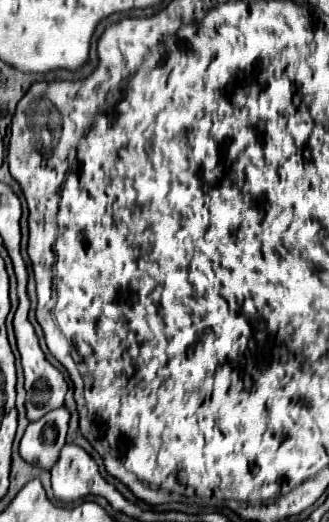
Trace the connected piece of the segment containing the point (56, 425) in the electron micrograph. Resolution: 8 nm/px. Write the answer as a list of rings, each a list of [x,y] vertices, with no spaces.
[[[65,406],[47,412],[41,420],[31,422],[21,438],[19,454],[27,464],[51,470],[57,454],[65,444],[69,424],[69,410]]]

